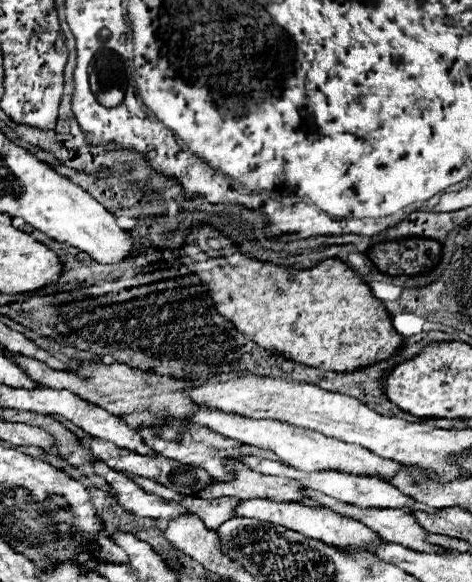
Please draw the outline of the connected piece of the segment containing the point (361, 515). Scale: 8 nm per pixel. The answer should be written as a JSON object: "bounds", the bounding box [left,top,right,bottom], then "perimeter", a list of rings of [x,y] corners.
{"bounds":[327,498,439,552],"perimeter":[[[327,498],[327,506],[333,512],[355,518],[363,522],[367,528],[377,532],[387,542],[397,542],[401,546],[409,546],[419,552],[433,552],[439,546],[425,542],[425,530],[417,524],[411,512],[395,510],[395,508],[357,508],[353,504],[339,502],[335,498]]]}

